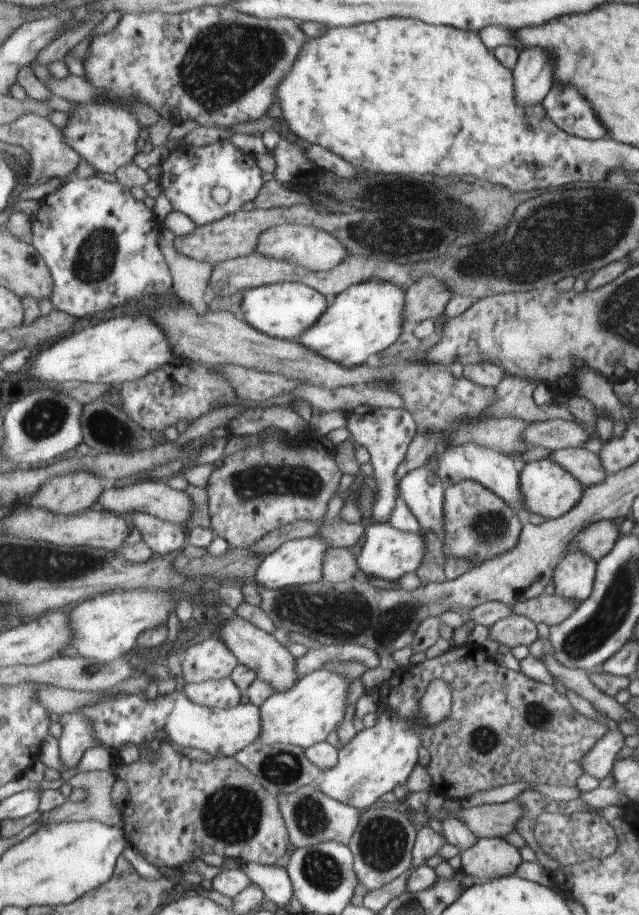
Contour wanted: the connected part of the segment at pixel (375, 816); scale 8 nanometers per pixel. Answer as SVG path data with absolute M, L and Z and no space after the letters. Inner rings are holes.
M383 803L362 812L348 846L353 856L353 868L367 892L383 888L383 884L388 884L410 868L415 838L416 832L407 820L403 807Z

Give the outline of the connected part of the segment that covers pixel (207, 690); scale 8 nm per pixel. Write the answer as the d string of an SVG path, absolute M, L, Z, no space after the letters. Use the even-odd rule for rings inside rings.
M229 677L204 681L195 685L186 684L183 691L196 704L210 708L236 708L246 700L245 694L239 690L239 686Z

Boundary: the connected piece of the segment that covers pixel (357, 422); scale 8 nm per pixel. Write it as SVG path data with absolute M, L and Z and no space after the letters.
M358 405L347 413L349 439L355 446L362 446L369 453L373 476L371 488L374 492L371 517L376 525L388 524L398 495L396 471L404 460L411 440L416 436L416 425L410 413L404 409L380 408Z

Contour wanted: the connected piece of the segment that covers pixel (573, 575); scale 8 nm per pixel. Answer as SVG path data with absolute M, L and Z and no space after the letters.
M573 549L565 552L563 559L552 573L554 595L585 601L592 590L596 562L586 553Z

